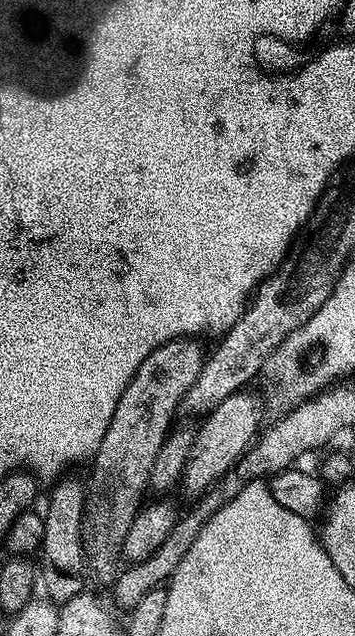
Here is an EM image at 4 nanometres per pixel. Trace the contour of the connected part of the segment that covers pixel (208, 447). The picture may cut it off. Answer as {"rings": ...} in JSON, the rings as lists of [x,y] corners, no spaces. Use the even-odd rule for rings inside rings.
{"rings":[[[239,391],[228,395],[228,399],[224,399],[224,403],[217,405],[212,412],[205,414],[202,426],[197,426],[194,442],[192,443],[192,451],[188,455],[188,463],[182,472],[181,488],[187,489],[191,493],[191,498],[197,499],[210,489],[226,474],[229,469],[237,465],[238,460],[244,456],[247,449],[250,448],[252,442],[259,436],[260,427],[258,424],[262,421],[262,405],[256,398],[250,394],[250,391]]]}

